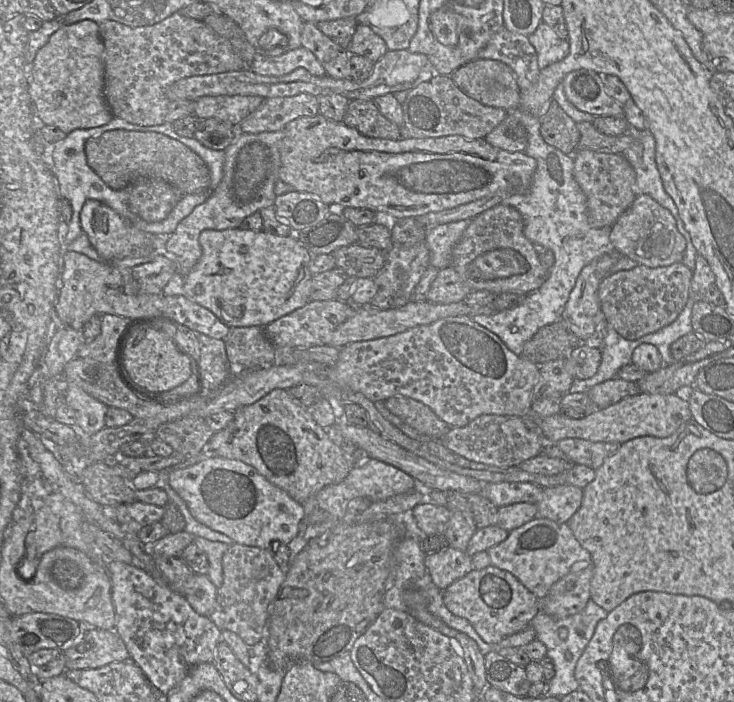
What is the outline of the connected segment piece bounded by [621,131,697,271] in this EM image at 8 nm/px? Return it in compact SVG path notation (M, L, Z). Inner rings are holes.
M648 131L637 134L638 137L633 144L621 154L635 171L636 182L634 192L636 196L642 194L651 196L660 205L671 212L676 221L678 230L687 242L686 251L681 262L693 271L695 269L697 251L689 232L685 228L684 222L679 216L678 209L673 199L664 189L656 164L655 139Z

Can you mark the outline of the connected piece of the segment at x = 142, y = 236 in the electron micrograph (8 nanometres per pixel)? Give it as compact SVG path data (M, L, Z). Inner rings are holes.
M89 199L84 203L80 212L80 225L82 231L86 233L90 244L105 259L163 255L167 236L170 235L154 235L142 231L135 227L132 222L126 221L106 204L93 199Z

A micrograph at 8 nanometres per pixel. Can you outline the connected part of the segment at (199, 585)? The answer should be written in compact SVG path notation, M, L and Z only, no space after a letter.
M193 574L182 595L200 615L210 616L216 604L217 587L207 574Z

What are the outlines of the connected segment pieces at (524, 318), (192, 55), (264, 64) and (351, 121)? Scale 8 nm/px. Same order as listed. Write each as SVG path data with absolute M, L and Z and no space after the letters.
M520 109L511 111L524 124L528 132L528 144L525 154L537 162L531 186L527 193L511 195L502 199L501 204L514 207L524 221L524 235L536 246L550 249L555 263L546 281L534 292L528 294L517 306L495 311L492 314L473 315L471 320L496 334L516 355L522 355L524 345L542 327L560 321L581 270L596 258L614 251L611 240L611 228L593 228L587 217L587 200L582 191L581 212L560 209L560 197L563 197L563 185L560 186L562 167L556 153L561 151L544 141L540 134L538 117Z
M179 12L150 26L130 27L113 20L105 20L98 27L105 50L104 94L107 104L113 117L132 124L156 126L165 123L171 103L166 95L167 88L180 79L247 68L226 38L204 22L183 16Z
M303 46L280 56L256 53L249 69L260 75L282 76L298 68L304 68L314 76L326 75L325 69L317 57Z
M374 99L349 101L343 123L364 136L393 140L403 139L400 126L381 113Z

